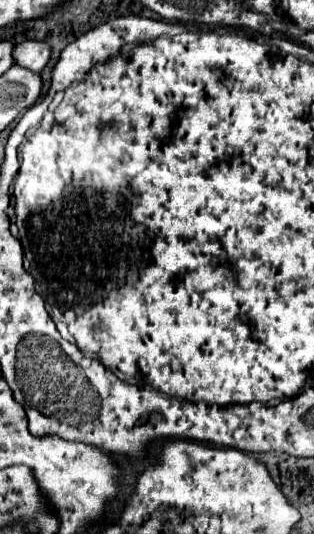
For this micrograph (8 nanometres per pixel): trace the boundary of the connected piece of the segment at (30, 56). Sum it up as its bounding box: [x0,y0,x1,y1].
[16,41,50,73]

